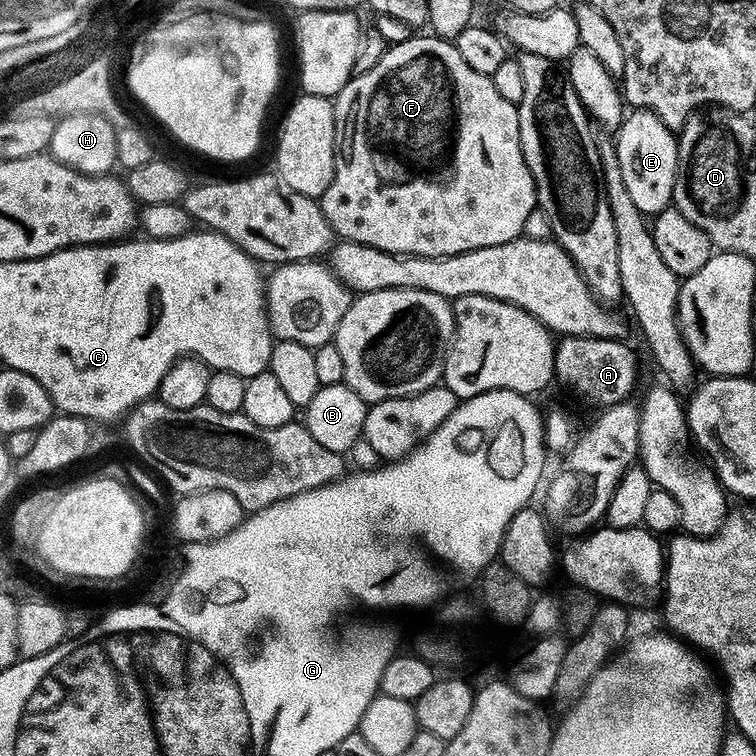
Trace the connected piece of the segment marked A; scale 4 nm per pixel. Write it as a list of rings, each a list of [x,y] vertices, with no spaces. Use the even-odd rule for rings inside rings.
[[[566,336],[556,344],[556,375],[574,395],[588,404],[597,404],[597,409],[612,408],[623,404],[636,388],[636,356],[624,345],[623,339],[607,340],[597,336]]]

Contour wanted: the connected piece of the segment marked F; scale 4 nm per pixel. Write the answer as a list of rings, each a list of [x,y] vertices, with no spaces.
[[[424,34],[409,35],[406,42],[385,47],[380,60],[374,61],[365,72],[357,71],[334,97],[332,113],[336,127],[336,169],[330,186],[319,197],[320,209],[326,214],[333,233],[341,241],[370,246],[374,250],[386,250],[399,256],[453,256],[515,240],[523,233],[526,218],[530,218],[530,214],[538,208],[536,183],[526,166],[520,145],[517,105],[498,94],[491,76],[470,70],[466,58],[458,54],[451,39],[435,34],[420,35]]]

